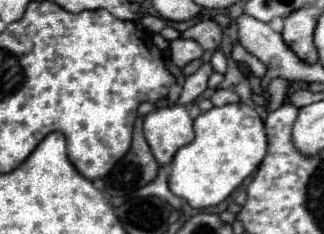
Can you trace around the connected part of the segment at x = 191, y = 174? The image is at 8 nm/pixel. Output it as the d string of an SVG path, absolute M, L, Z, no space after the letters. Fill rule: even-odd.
M232 103L224 107L212 107L194 121L196 137L190 145L184 145L172 161L170 191L190 207L206 209L222 203L248 175L252 175L266 155L266 131L260 115L244 105Z

